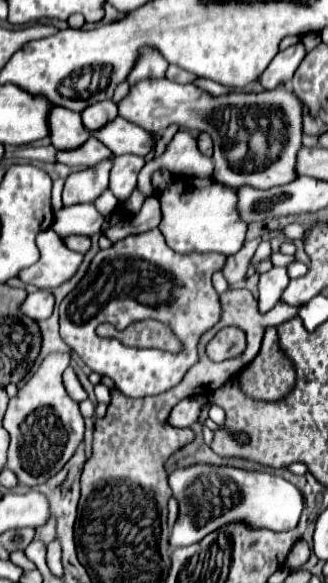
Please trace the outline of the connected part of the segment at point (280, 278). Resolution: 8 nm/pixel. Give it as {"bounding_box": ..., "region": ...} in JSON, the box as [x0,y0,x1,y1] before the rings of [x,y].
{"bounding_box":[259,268,289,312],"region":[[[271,268],[269,272],[259,274],[259,312],[269,312],[281,298],[289,282],[285,268]]]}

